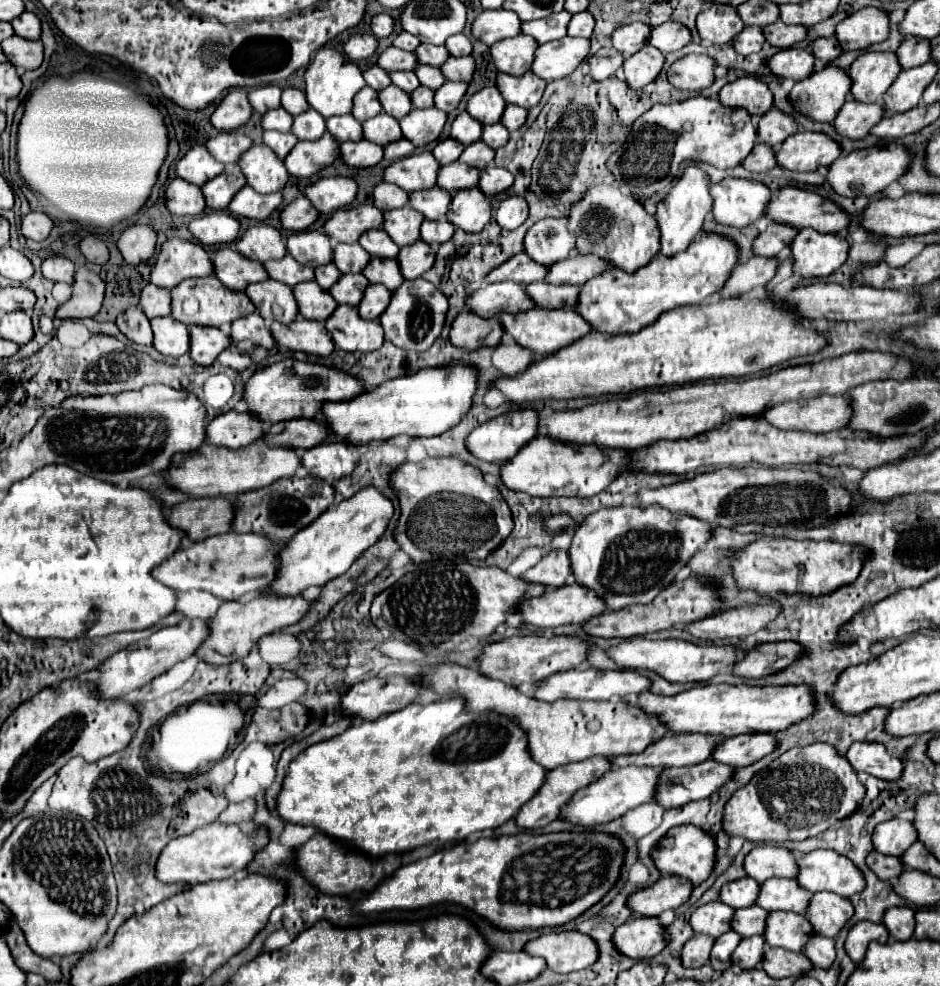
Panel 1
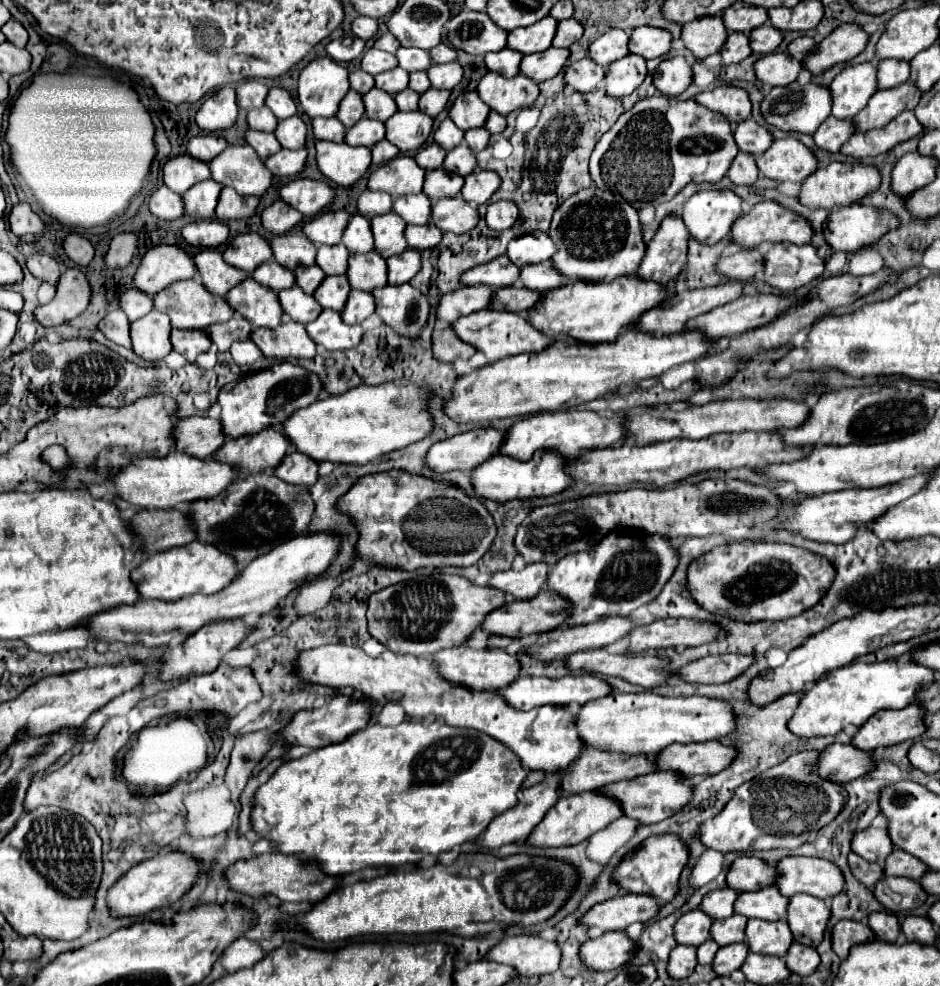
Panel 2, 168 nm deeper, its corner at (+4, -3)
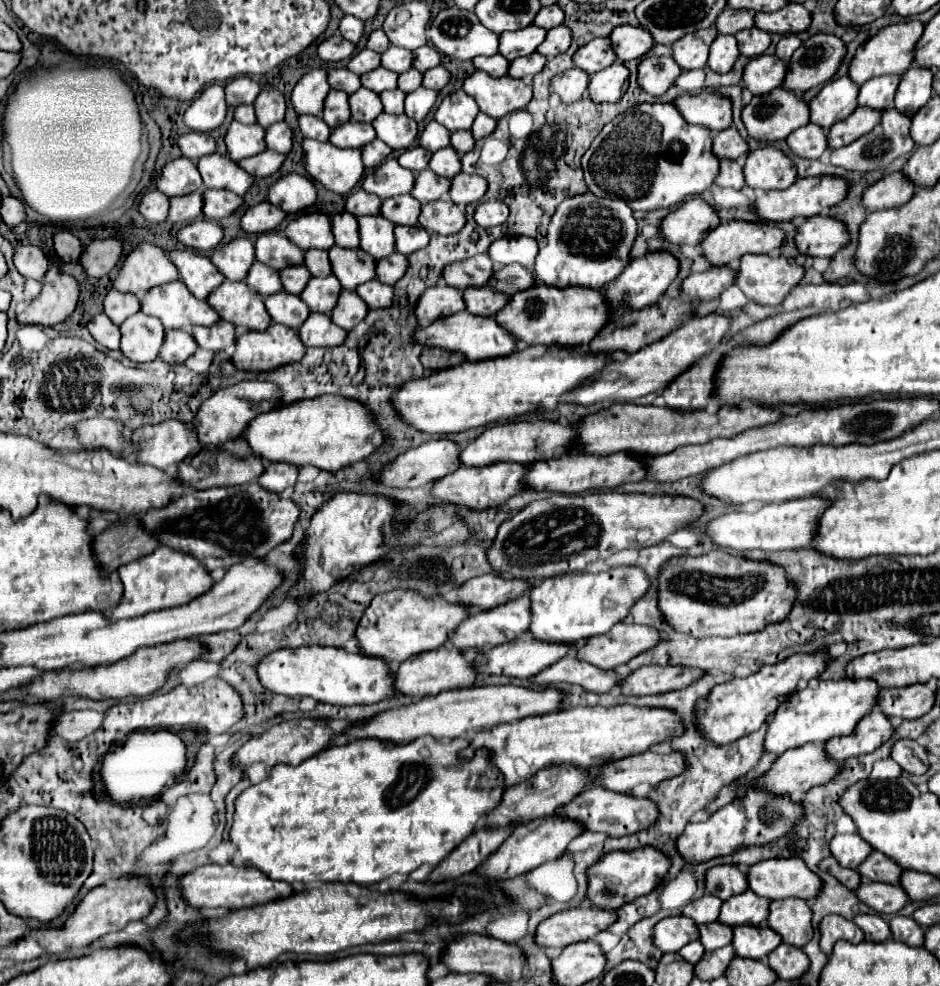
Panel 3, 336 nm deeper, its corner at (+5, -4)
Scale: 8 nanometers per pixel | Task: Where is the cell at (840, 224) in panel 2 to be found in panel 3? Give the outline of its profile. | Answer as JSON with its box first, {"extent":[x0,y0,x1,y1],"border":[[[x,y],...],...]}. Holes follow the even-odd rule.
{"extent":[795,216,849,258],"border":[[[811,216],[797,226],[795,246],[803,256],[831,258],[849,240],[849,232],[843,222],[829,216]]]}

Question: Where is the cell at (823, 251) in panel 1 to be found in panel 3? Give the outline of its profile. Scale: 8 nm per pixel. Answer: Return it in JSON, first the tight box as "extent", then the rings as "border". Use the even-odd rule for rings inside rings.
{"extent":[735,254,805,306],"border":[[[747,254],[741,258],[741,264],[735,274],[735,284],[753,302],[767,304],[767,306],[779,306],[783,302],[783,298],[791,292],[791,288],[795,288],[799,284],[803,274],[805,274],[805,270],[793,258],[785,258],[785,256],[771,258],[767,254],[761,254],[761,256]]]}

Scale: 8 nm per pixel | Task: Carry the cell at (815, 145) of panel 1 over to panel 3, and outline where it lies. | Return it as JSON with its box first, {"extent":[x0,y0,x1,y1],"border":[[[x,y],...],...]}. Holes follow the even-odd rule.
{"extent":[745,146,797,190],"border":[[[763,146],[747,156],[745,184],[755,190],[783,190],[797,180],[795,164],[775,146]]]}

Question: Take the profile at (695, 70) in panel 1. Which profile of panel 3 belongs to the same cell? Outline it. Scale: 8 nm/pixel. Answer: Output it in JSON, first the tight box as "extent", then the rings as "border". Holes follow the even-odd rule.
{"extent":[637,56,681,96],"border":[[[645,56],[637,66],[637,82],[651,96],[665,94],[679,74],[681,68],[675,64],[673,58]]]}

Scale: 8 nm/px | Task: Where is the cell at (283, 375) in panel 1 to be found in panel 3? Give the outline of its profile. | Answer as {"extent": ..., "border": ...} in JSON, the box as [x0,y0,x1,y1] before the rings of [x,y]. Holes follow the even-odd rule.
{"extent":[195,380,279,446],"border":[[[247,380],[247,382],[239,382],[231,388],[223,388],[217,390],[213,396],[209,396],[199,412],[197,412],[197,424],[195,424],[195,434],[197,440],[201,442],[201,446],[217,446],[223,444],[227,440],[235,440],[237,436],[243,434],[243,428],[247,428],[247,424],[259,416],[261,412],[267,412],[271,408],[277,408],[279,402],[279,388],[271,382],[257,382],[257,380]]]}

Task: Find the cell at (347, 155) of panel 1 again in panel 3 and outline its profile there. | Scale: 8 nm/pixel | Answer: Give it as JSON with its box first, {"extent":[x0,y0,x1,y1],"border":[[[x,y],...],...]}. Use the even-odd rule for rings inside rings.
{"extent":[303,140,365,194],"border":[[[303,140],[303,154],[303,164],[311,178],[337,194],[349,194],[365,172],[359,150],[343,150],[329,142]]]}

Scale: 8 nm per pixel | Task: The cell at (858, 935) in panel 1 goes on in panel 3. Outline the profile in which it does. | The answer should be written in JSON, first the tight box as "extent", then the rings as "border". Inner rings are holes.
{"extent":[819,916,863,956],"border":[[[825,916],[821,922],[819,922],[819,932],[821,932],[821,938],[819,938],[819,946],[821,950],[829,956],[831,950],[833,950],[833,944],[837,940],[849,940],[853,944],[861,942],[863,940],[863,932],[847,918],[843,916]]]}

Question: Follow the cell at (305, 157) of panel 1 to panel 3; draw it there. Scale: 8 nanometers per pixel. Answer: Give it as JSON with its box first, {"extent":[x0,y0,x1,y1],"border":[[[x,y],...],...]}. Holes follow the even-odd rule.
{"extent":[237,150,285,178],"border":[[[265,150],[265,152],[261,152],[259,156],[251,156],[251,158],[247,158],[247,160],[239,160],[237,164],[239,164],[239,168],[247,170],[251,176],[255,176],[255,178],[265,178],[265,176],[275,174],[275,172],[281,168],[283,160],[285,160],[283,154]]]}

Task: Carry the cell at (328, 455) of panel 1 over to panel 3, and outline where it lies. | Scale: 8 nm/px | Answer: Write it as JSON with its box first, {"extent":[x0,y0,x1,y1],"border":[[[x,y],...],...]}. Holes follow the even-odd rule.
{"extent":[257,464,297,494],"border":[[[267,464],[265,472],[257,478],[259,486],[275,492],[275,494],[283,494],[285,490],[293,488],[297,482],[297,468],[293,464]]]}

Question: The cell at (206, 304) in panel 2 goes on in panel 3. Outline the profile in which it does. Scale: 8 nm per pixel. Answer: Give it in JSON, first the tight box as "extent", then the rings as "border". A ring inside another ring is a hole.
{"extent":[141,280,219,328],"border":[[[181,280],[151,288],[141,300],[141,312],[145,312],[147,316],[159,318],[165,328],[185,328],[185,326],[195,326],[195,324],[211,326],[215,324],[215,320],[219,320],[217,312],[205,300],[197,300]]]}

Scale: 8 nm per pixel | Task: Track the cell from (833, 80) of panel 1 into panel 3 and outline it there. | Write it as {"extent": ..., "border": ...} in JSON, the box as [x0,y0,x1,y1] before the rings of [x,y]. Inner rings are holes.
{"extent":[741,88,809,142],"border":[[[775,88],[769,94],[753,96],[753,100],[743,108],[741,120],[747,128],[749,138],[755,138],[761,142],[775,142],[775,140],[787,138],[793,130],[809,124],[809,108],[793,92],[789,92],[785,88]]]}

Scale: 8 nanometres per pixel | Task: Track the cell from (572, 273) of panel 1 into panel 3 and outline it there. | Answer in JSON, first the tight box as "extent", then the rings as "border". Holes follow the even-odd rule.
{"extent":[489,264,535,296],"border":[[[509,264],[509,266],[503,266],[503,268],[497,268],[495,270],[495,278],[491,276],[489,284],[501,292],[501,294],[507,294],[507,296],[513,296],[517,292],[521,292],[523,288],[529,288],[535,284],[535,278],[533,274],[519,266],[519,264]]]}

